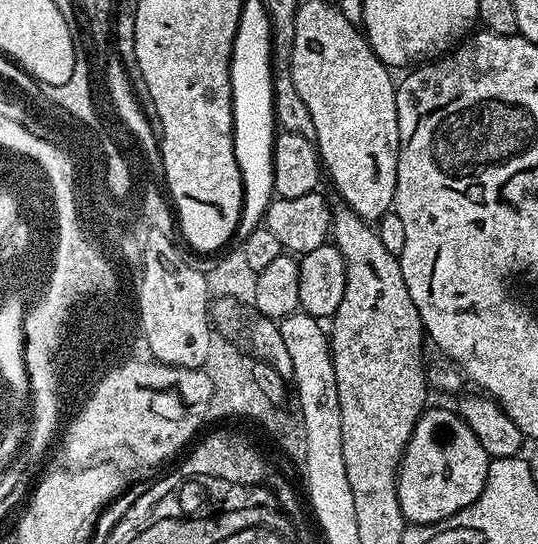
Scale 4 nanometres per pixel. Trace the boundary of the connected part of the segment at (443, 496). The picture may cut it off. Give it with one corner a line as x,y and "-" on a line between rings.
426,407
419,422
415,422
415,430
407,442
401,468
397,472
397,497
406,521
410,525
437,524
451,514
471,506
471,502
475,502
483,494
483,486
489,477
490,459
487,450
483,450
483,442
475,438
471,426
467,426
467,422
463,422
463,418
452,407

